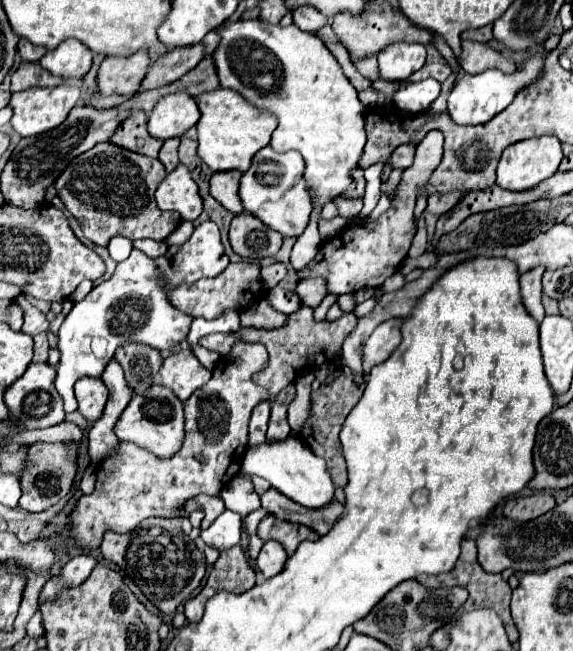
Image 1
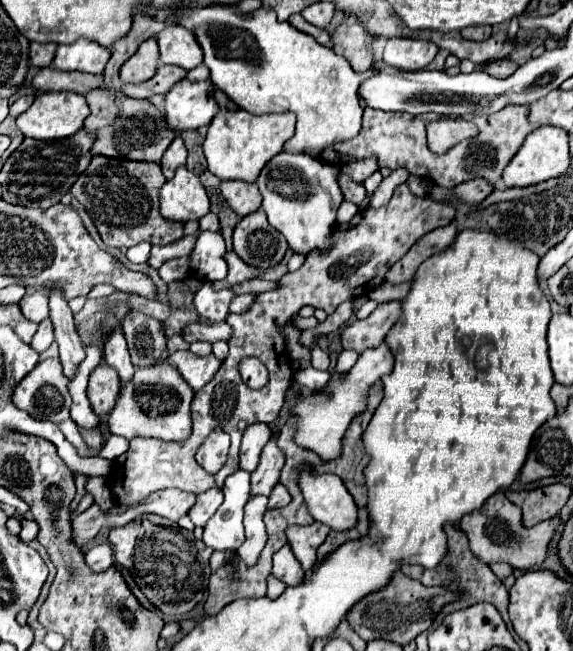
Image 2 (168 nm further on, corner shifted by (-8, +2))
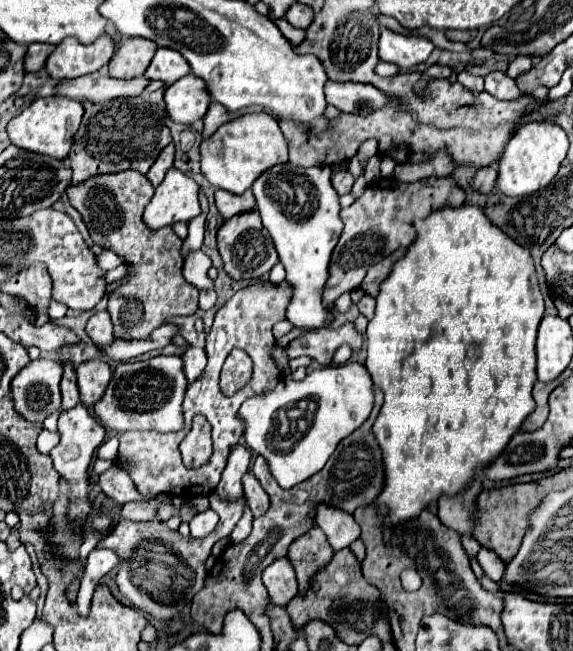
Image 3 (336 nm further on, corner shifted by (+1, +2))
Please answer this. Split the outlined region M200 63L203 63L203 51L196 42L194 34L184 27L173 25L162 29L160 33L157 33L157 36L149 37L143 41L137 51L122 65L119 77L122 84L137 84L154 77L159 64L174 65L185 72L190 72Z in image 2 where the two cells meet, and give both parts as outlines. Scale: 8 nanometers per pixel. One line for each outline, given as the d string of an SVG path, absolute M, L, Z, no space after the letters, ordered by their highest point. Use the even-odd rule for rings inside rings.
M168 26L157 33L159 64L174 65L190 72L203 63L203 51L189 30Z
M157 36L149 37L138 46L124 65L119 77L122 84L137 84L154 77L159 66L159 44Z

